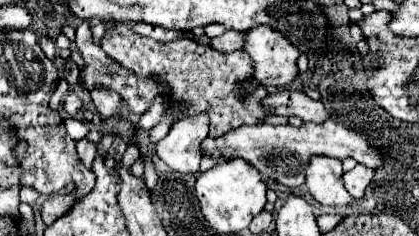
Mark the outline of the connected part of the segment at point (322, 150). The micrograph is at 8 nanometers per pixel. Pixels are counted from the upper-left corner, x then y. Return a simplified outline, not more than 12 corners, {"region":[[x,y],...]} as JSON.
{"region":[[242,125],[204,139],[208,157],[242,157],[264,179],[304,183],[310,155],[380,167],[356,131]]}

